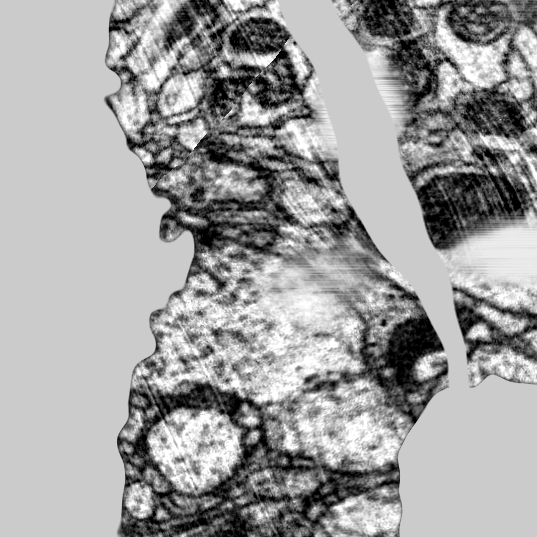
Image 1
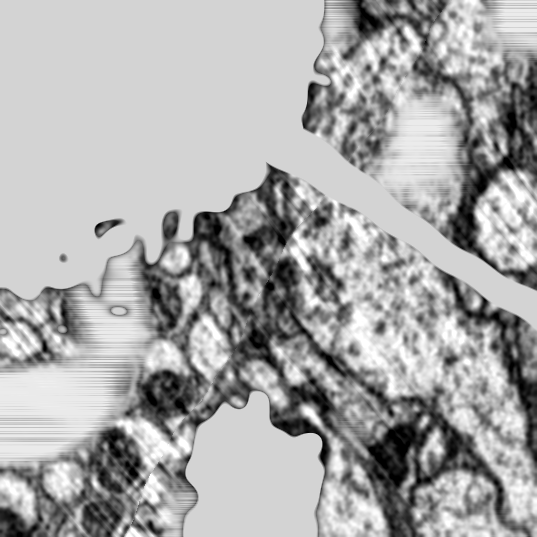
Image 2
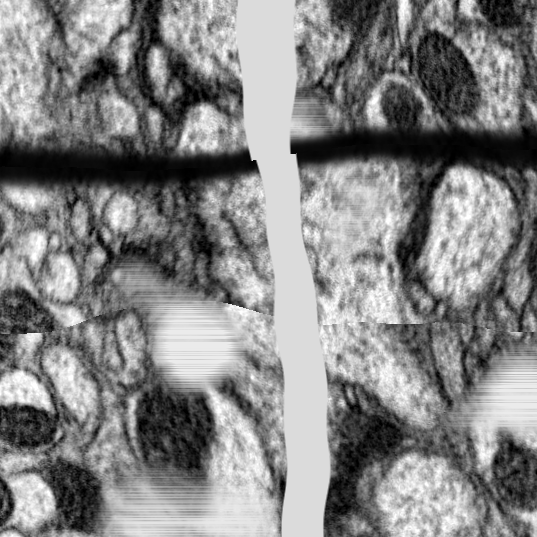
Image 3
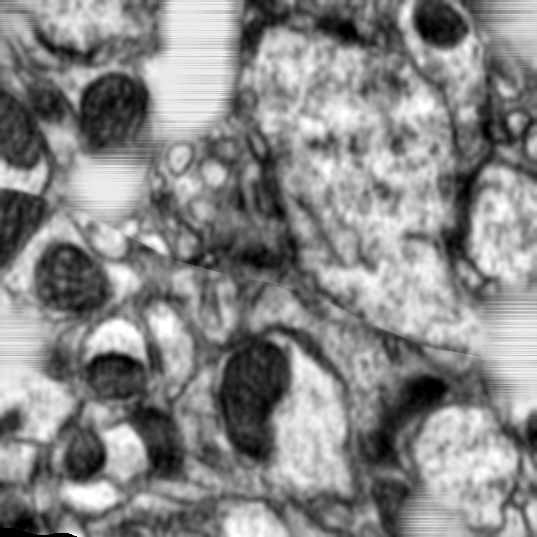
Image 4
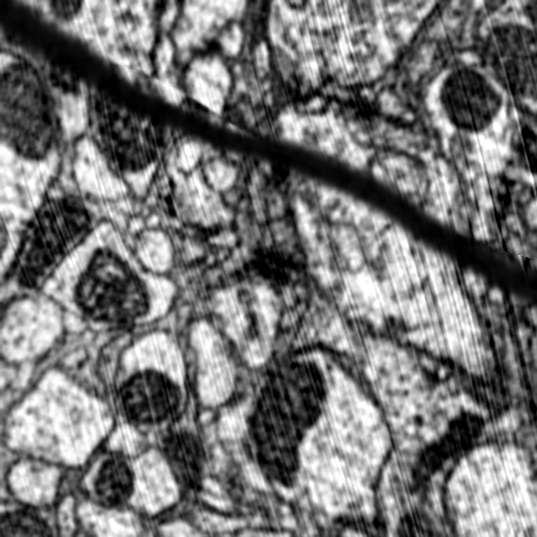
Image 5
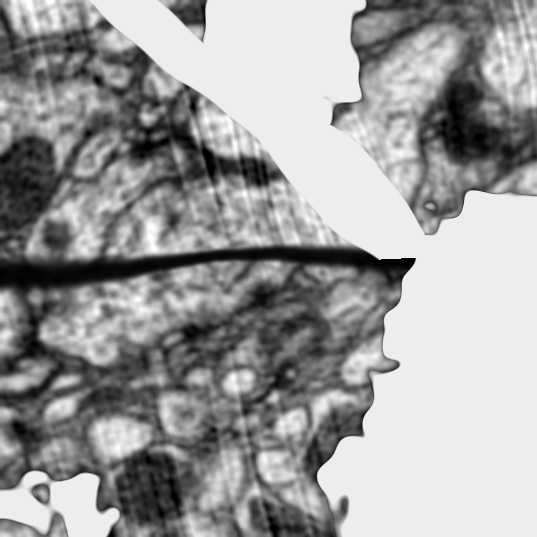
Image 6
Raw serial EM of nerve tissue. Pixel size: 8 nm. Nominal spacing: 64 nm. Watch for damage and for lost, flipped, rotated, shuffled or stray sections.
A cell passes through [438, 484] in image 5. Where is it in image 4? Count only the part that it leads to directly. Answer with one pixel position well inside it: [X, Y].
[399, 447]

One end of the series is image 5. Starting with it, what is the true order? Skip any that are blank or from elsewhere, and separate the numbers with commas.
5, 4, 3, 6, 1, 2

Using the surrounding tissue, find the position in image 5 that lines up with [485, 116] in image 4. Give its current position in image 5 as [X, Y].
[505, 206]

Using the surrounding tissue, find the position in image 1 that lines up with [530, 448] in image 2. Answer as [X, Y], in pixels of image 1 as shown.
[391, 474]

